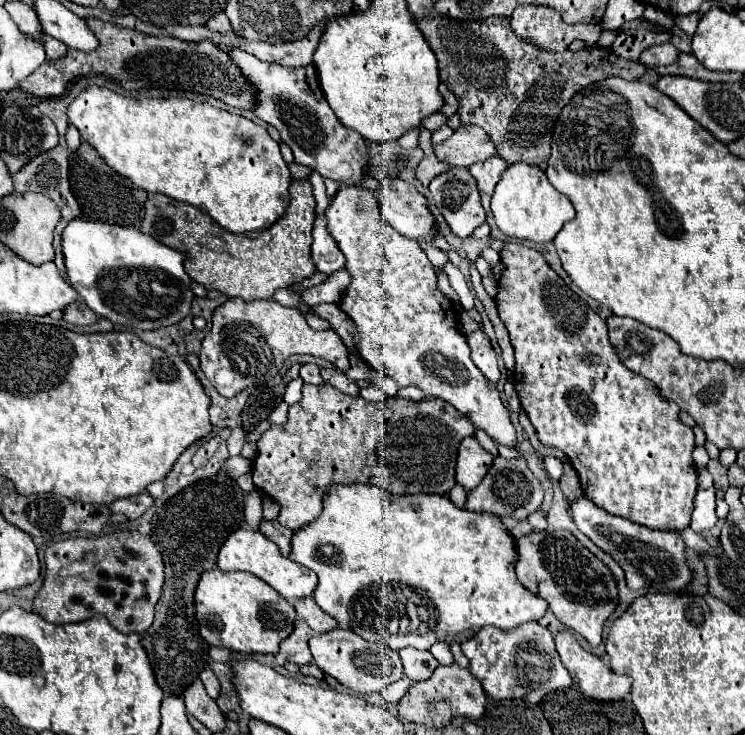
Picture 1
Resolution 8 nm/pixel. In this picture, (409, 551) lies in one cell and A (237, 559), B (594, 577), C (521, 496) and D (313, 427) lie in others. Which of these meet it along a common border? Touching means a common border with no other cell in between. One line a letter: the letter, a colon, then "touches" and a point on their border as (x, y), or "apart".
A: touches (310, 569)
B: touches (522, 583)
C: touches (481, 511)
D: touches (367, 484)

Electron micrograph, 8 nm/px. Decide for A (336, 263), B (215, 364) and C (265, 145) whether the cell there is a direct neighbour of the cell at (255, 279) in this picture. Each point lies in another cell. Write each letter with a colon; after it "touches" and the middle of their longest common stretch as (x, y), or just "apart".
A: touches (311, 244)
B: touches (249, 301)
C: touches (216, 221)

